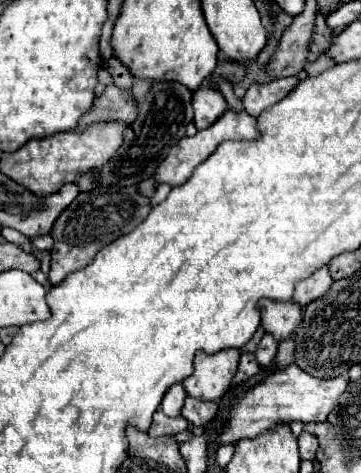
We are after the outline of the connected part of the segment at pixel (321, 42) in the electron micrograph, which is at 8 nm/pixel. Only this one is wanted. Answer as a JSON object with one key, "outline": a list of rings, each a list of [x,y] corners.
{"outline":[[[318,16],[316,18],[316,28],[314,28],[314,36],[310,40],[310,52],[314,54],[324,54],[330,40],[332,40],[334,32],[330,28],[326,28],[326,22],[324,22],[324,16]]]}

